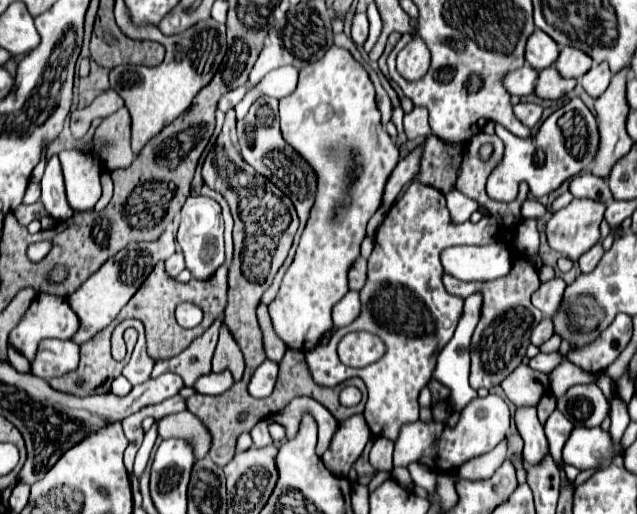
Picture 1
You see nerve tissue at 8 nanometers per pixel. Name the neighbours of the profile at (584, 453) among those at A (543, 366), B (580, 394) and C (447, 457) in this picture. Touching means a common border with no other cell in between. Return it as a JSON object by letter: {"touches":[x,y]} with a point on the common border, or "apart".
{"A":"apart","B":{"touches":[586,426]},"C":"apart"}

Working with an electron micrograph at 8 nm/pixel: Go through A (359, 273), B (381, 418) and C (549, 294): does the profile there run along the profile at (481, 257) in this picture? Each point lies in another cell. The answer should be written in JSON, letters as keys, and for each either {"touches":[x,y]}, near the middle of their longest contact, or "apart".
{"A":"apart","B":{"touches":[462,244]},"C":"apart"}

